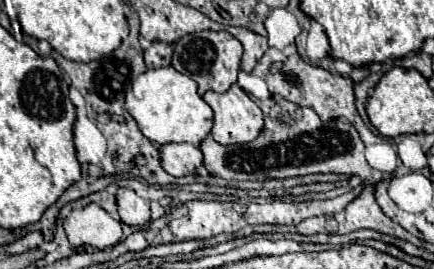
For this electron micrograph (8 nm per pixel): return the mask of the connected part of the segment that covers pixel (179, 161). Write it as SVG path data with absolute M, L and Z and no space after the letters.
M171 143L159 149L161 165L173 177L193 175L203 165L203 153L191 143Z

